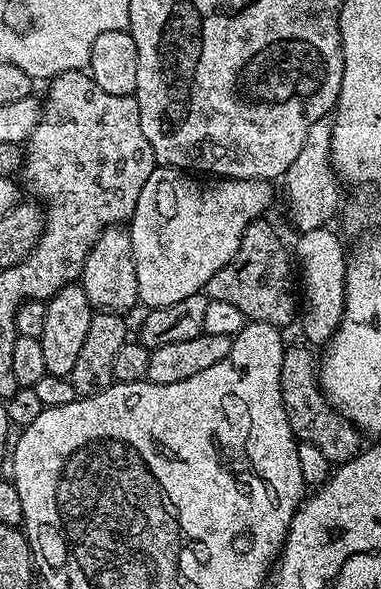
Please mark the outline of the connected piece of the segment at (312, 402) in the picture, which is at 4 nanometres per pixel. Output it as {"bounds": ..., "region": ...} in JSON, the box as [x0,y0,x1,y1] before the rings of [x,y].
{"bounds":[281,346,363,465],"region":[[[286,346],[281,366],[281,392],[283,405],[287,409],[287,421],[298,441],[315,445],[327,457],[330,465],[340,465],[351,461],[363,449],[362,432],[357,430],[347,417],[343,417],[329,404],[325,392],[321,390],[319,363],[308,351],[310,348]]]}

